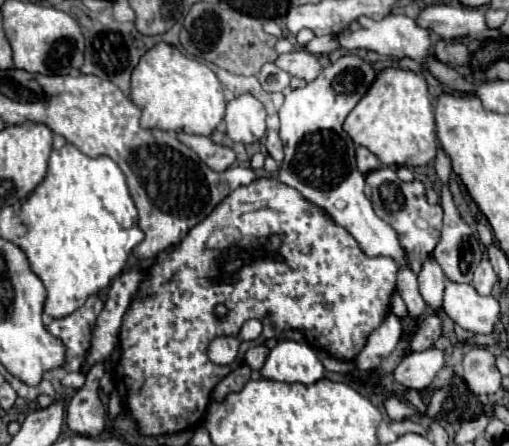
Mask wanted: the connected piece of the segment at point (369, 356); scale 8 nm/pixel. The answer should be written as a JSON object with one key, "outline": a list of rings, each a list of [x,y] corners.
{"outline":[[[389,312],[385,322],[369,336],[365,348],[355,358],[357,370],[359,372],[371,372],[373,368],[377,368],[395,350],[401,336],[403,336],[401,322],[393,312]]]}

